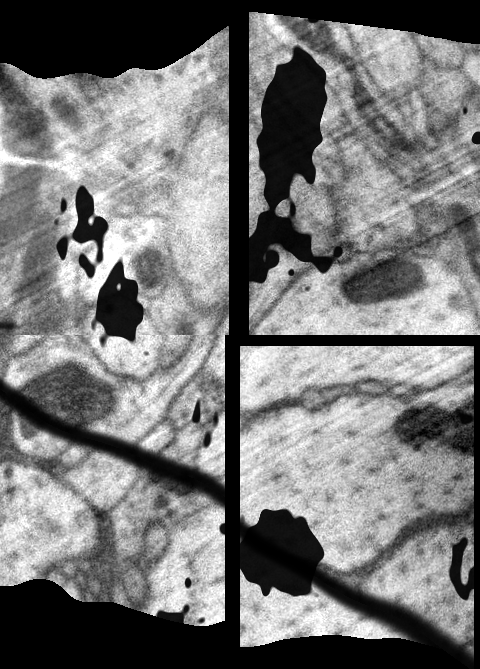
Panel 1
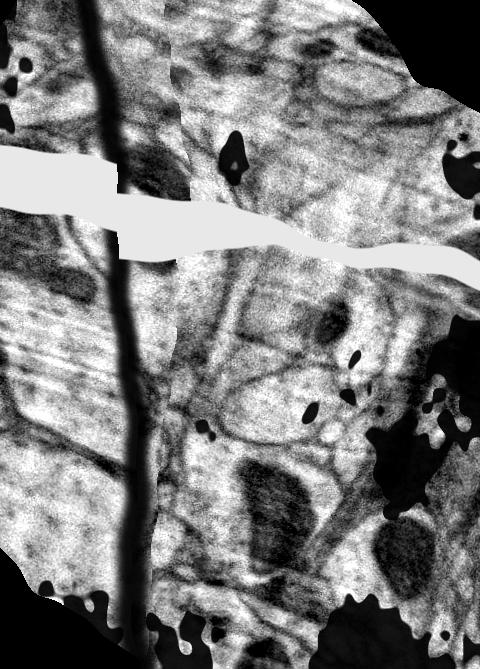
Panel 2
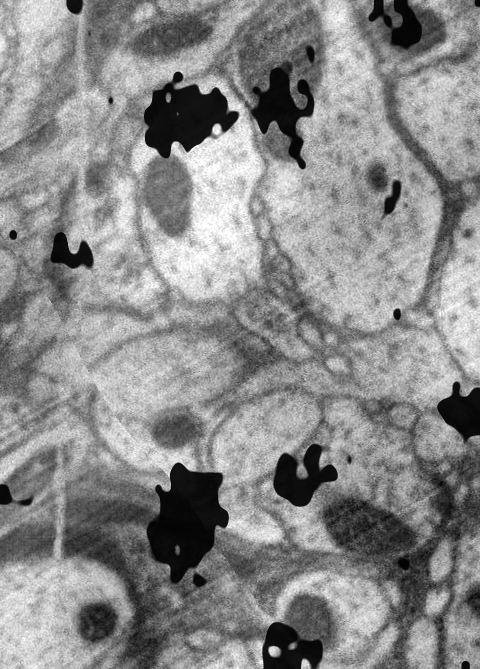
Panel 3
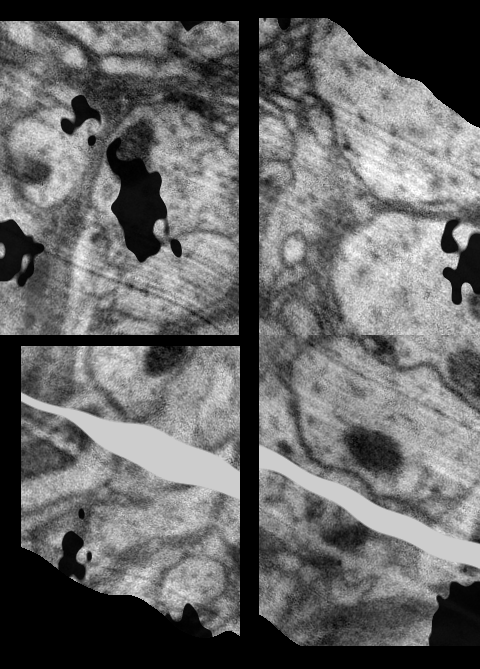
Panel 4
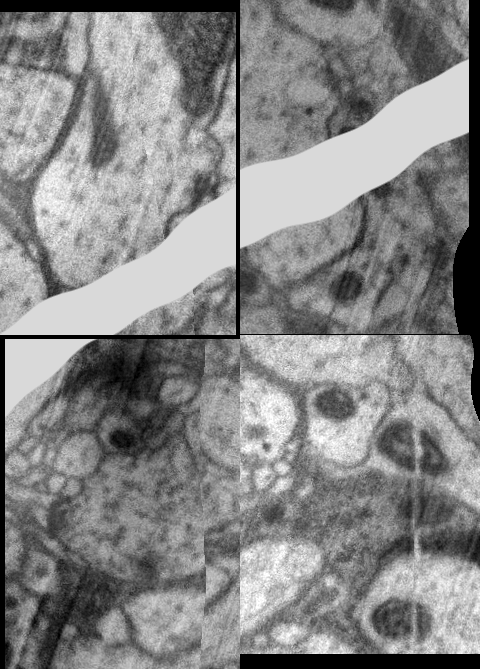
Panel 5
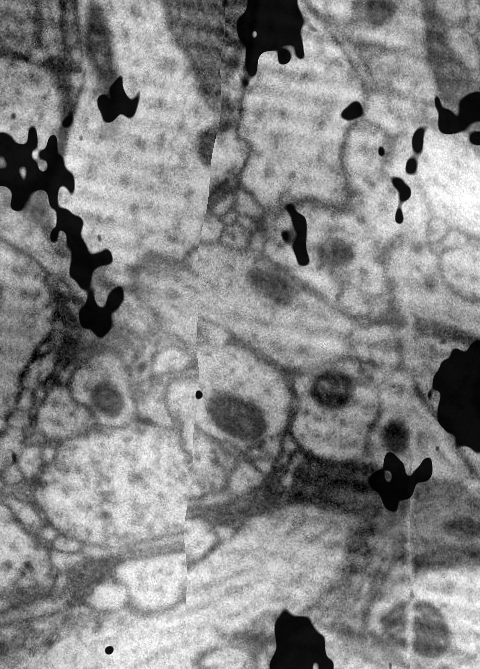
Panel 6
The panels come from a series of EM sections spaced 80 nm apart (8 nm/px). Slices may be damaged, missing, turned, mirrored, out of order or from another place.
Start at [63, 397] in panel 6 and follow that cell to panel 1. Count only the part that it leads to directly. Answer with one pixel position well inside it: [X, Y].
[106, 475]

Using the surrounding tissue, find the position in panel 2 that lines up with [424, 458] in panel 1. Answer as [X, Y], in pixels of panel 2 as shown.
[48, 306]

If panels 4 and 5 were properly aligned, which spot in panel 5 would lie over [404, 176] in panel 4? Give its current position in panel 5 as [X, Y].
[13, 282]

